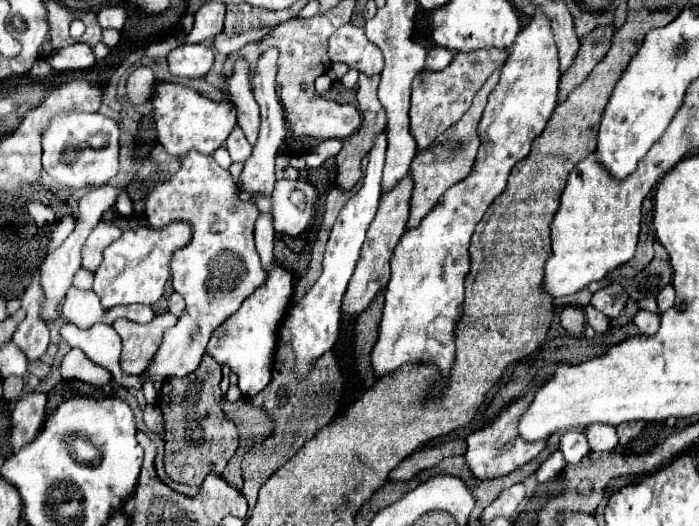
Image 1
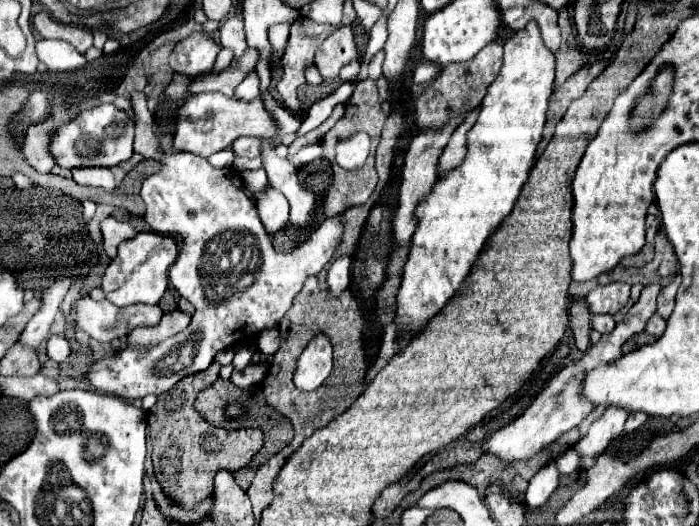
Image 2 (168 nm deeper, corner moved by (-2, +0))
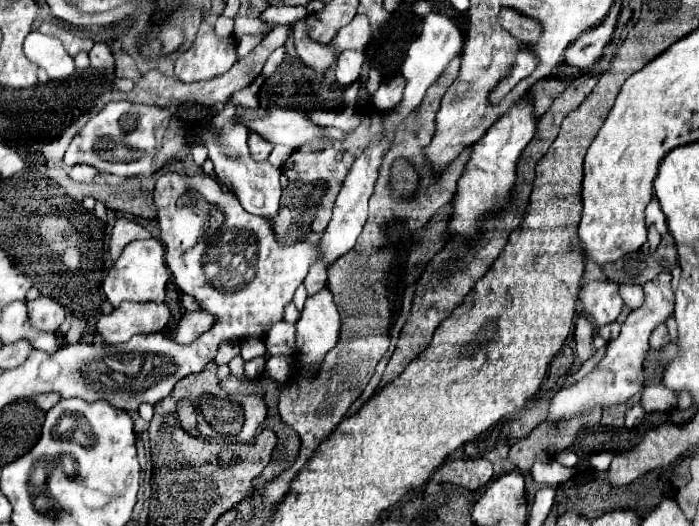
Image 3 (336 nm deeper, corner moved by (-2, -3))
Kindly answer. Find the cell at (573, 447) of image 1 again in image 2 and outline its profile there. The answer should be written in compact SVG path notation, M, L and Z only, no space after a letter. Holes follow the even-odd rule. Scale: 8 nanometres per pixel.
M569 448L567 452L563 452L563 454L557 458L557 466L559 466L561 474L571 474L571 472L579 470L581 458L583 458L583 456L581 456L575 448Z

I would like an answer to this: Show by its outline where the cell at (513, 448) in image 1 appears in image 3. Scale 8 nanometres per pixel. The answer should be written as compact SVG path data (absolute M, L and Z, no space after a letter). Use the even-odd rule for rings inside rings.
M663 271L653 281L643 285L645 289L645 303L643 307L631 311L621 325L621 333L617 339L609 341L605 357L593 367L593 371L583 377L573 387L563 387L557 391L557 395L551 399L549 405L549 421L559 421L563 417L569 417L579 411L589 411L595 405L615 405L615 403L627 403L635 393L643 389L643 361L649 351L649 335L651 331L665 323L673 315L673 289L671 289L671 273Z

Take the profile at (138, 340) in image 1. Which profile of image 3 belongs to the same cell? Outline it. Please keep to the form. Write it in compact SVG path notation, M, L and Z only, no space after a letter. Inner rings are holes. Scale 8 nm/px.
M195 311L195 313L185 313L181 317L181 321L177 323L177 327L173 329L171 337L177 343L189 345L191 341L195 341L195 337L203 335L205 329L211 329L211 325L215 323L215 319L211 317L211 313L207 311Z

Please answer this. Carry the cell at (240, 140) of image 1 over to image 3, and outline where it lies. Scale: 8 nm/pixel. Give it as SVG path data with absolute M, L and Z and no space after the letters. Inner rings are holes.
M257 133L249 135L249 147L251 147L251 157L255 161L265 161L269 157L269 153L273 151L273 145L269 141L265 141L263 137L259 137Z

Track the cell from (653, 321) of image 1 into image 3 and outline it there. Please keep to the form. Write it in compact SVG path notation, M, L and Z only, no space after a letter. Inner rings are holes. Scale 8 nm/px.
M659 325L653 333L651 333L651 349L661 349L669 343L669 333L665 325Z

